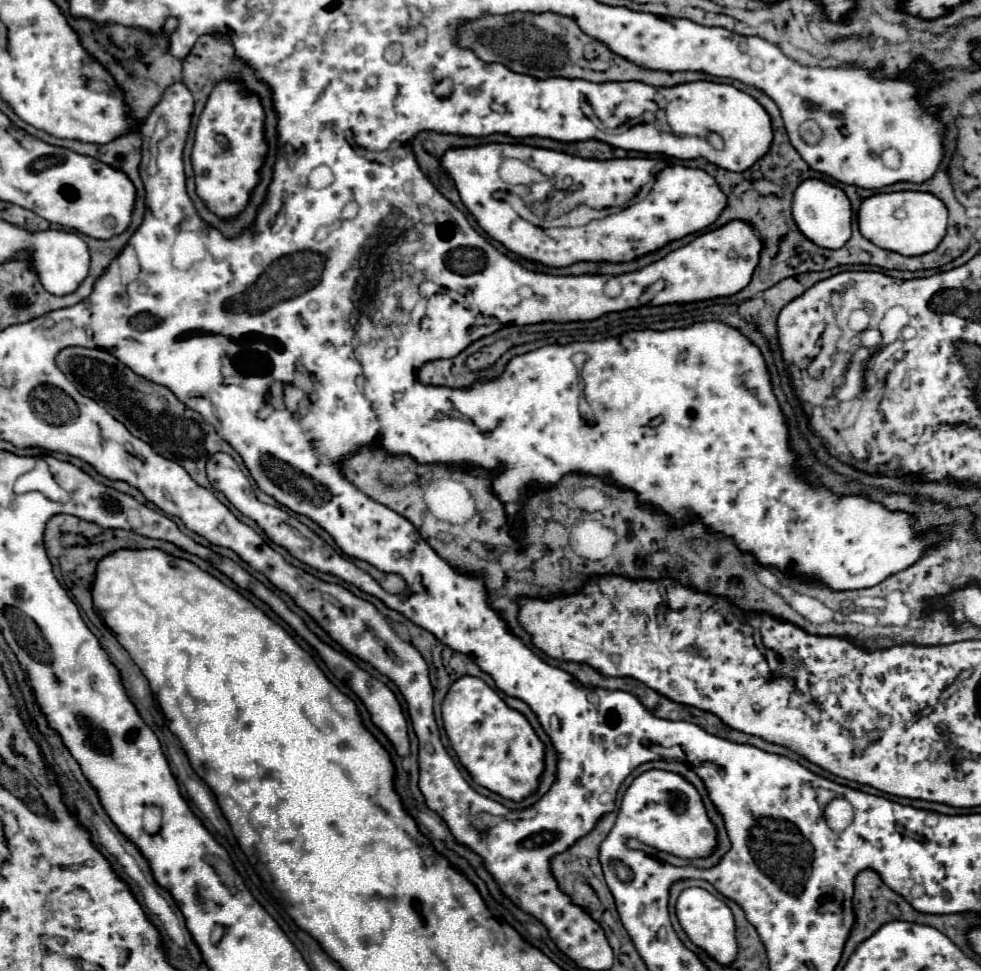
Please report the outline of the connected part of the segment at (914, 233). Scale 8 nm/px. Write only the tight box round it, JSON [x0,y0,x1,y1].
[858,191,948,255]

